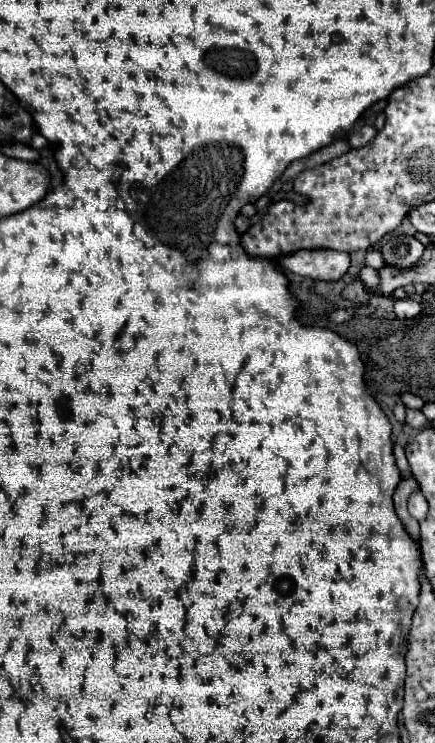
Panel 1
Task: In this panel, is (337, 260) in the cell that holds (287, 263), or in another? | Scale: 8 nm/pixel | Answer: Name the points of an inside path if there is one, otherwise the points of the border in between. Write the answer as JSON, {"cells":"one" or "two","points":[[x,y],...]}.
{"cells":"one","points":[[321,269]]}

